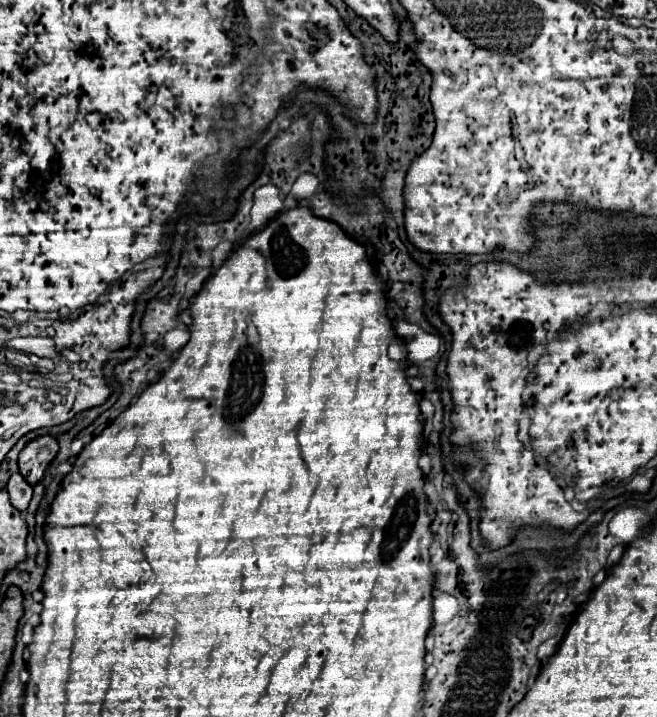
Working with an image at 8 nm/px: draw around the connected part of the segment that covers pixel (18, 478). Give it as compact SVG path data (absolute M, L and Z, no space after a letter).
M16 471L16 473L12 473L6 489L8 489L12 505L16 505L16 509L20 509L20 511L26 511L26 507L32 499L32 485L28 485L28 481L24 481L24 477Z

